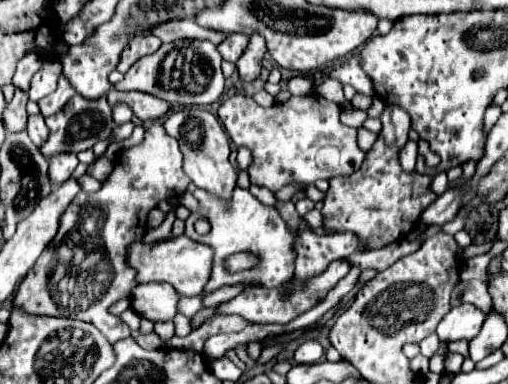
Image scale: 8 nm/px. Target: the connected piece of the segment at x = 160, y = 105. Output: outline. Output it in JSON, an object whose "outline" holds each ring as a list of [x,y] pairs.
{"outline":[[[111,89],[107,93],[107,101],[109,105],[117,105],[117,103],[125,103],[133,109],[133,113],[143,121],[155,121],[159,117],[163,117],[169,111],[169,103],[163,99],[157,99],[149,93],[143,91],[117,91]]]}

